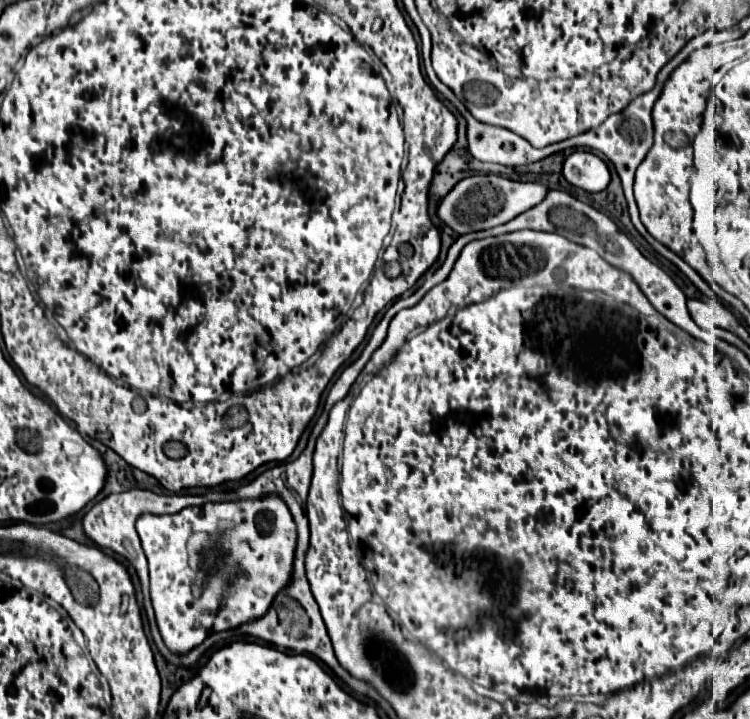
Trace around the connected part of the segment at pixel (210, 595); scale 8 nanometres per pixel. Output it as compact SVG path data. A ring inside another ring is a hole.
M280 495L207 502L206 505L186 507L174 515L144 513L136 521L136 531L150 565L150 597L156 623L166 647L174 655L186 655L204 643L208 633L236 629L244 623L252 623L252 619L260 619L260 615L268 613L272 599L292 583L298 535L292 513ZM212 525L220 531L225 529L221 532L221 561L208 576L201 595L194 597L194 571L188 563L188 539L198 531L210 531Z

